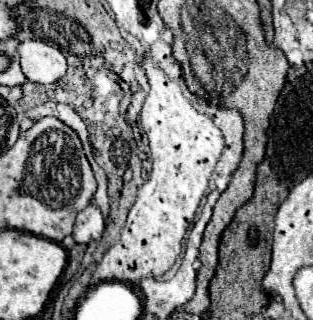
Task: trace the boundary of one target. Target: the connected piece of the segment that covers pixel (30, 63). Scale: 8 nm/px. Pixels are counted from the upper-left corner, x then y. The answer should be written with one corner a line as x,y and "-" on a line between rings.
25,40
17,46
23,74
37,84
53,84
67,72
67,60
59,48
41,40

